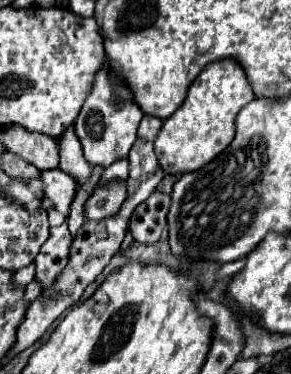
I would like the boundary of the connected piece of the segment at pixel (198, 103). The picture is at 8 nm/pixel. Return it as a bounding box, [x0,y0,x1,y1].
[155,59,253,175]

